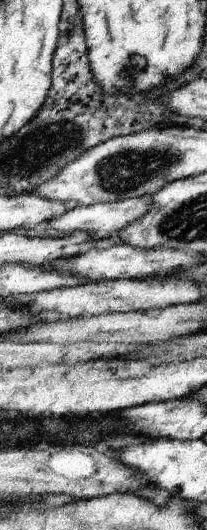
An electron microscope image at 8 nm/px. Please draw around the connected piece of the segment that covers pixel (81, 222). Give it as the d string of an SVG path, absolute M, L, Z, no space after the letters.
M146 194L128 200L70 207L62 216L44 222L43 227L54 228L59 234L86 232L101 238L112 238L126 224L142 218L148 212L150 196Z

